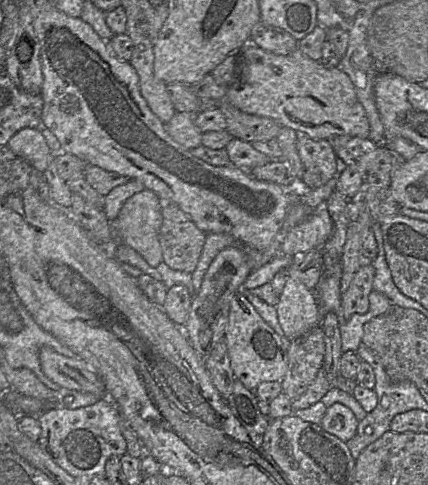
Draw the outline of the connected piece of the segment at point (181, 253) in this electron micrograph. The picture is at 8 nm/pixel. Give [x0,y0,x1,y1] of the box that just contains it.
[159,201,207,274]

